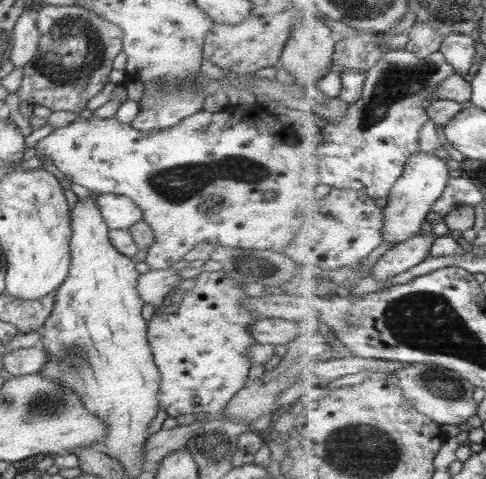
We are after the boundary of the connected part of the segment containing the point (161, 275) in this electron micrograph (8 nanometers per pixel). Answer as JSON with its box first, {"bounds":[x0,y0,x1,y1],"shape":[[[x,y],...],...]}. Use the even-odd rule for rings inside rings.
{"bounds":[137,268,182,311],"shape":[[[167,268],[164,270],[149,270],[145,274],[140,274],[137,283],[139,296],[160,311],[163,308],[162,302],[165,296],[171,290],[177,289],[182,281],[177,272],[173,268]]]}

